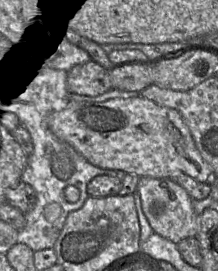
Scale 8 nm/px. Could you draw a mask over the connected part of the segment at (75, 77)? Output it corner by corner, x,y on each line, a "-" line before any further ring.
93,60
78,64
67,72
69,93
96,96
112,89
109,71

